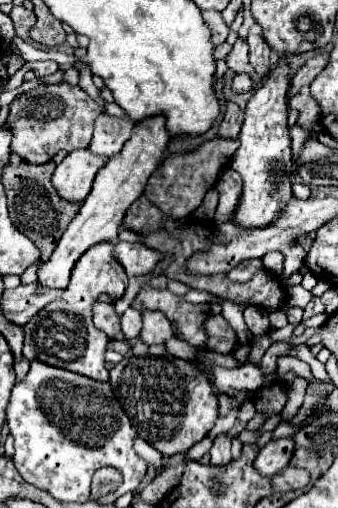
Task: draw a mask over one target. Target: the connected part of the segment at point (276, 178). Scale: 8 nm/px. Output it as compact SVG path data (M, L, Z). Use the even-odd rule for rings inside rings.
M279 62L269 80L255 90L251 100L245 106L245 120L237 136L239 150L231 156L231 168L237 170L243 178L243 194L231 216L231 222L243 230L257 230L271 226L279 220L283 208L293 198L291 178L293 178L293 160L291 160L291 138L287 128L287 90L289 90L289 68L285 62Z

